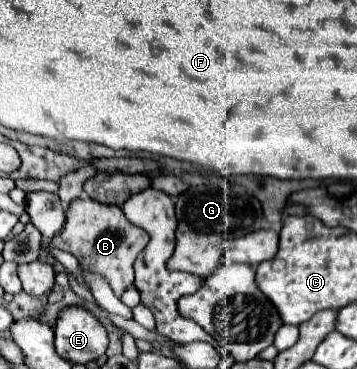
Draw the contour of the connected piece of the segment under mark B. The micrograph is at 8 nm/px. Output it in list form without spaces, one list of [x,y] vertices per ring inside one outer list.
[[[72,200],[66,212],[66,224],[58,236],[52,238],[50,246],[66,250],[78,258],[84,270],[100,274],[116,296],[122,296],[134,284],[134,260],[146,248],[148,234],[132,226],[118,206],[98,204],[94,200]]]

